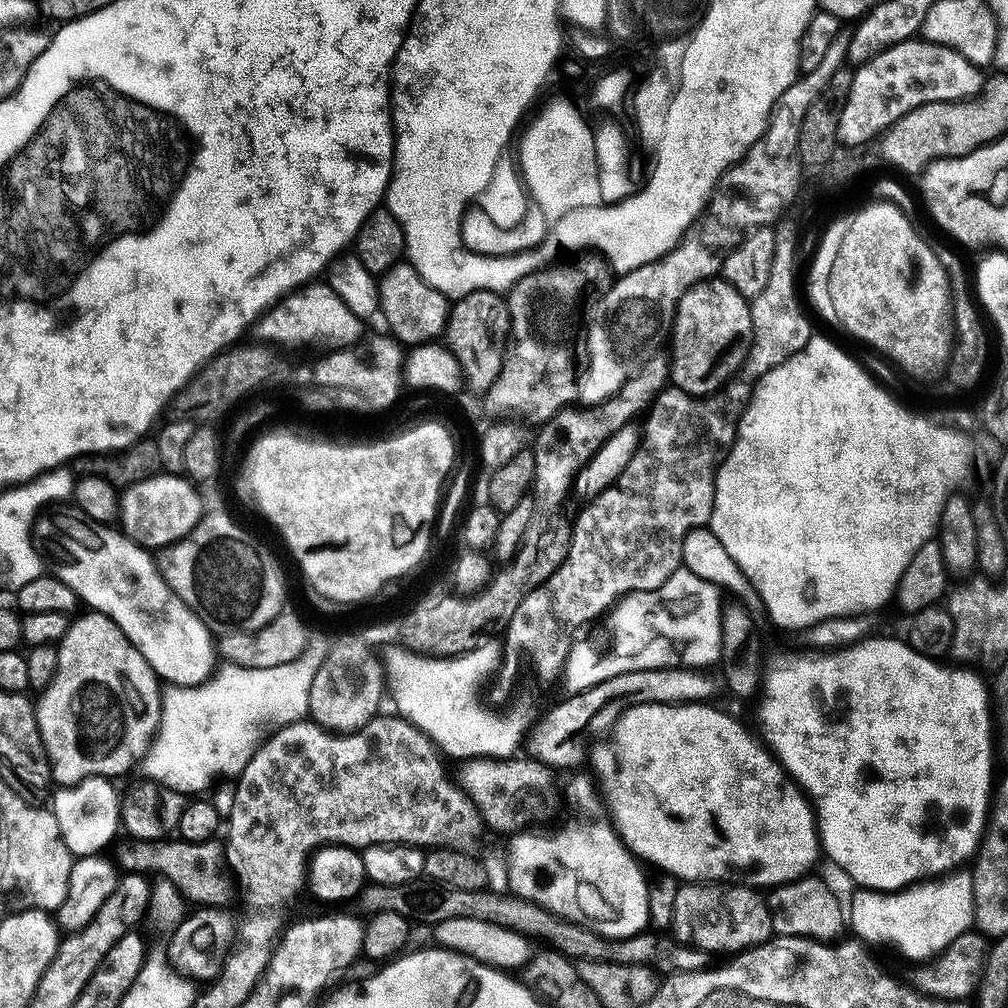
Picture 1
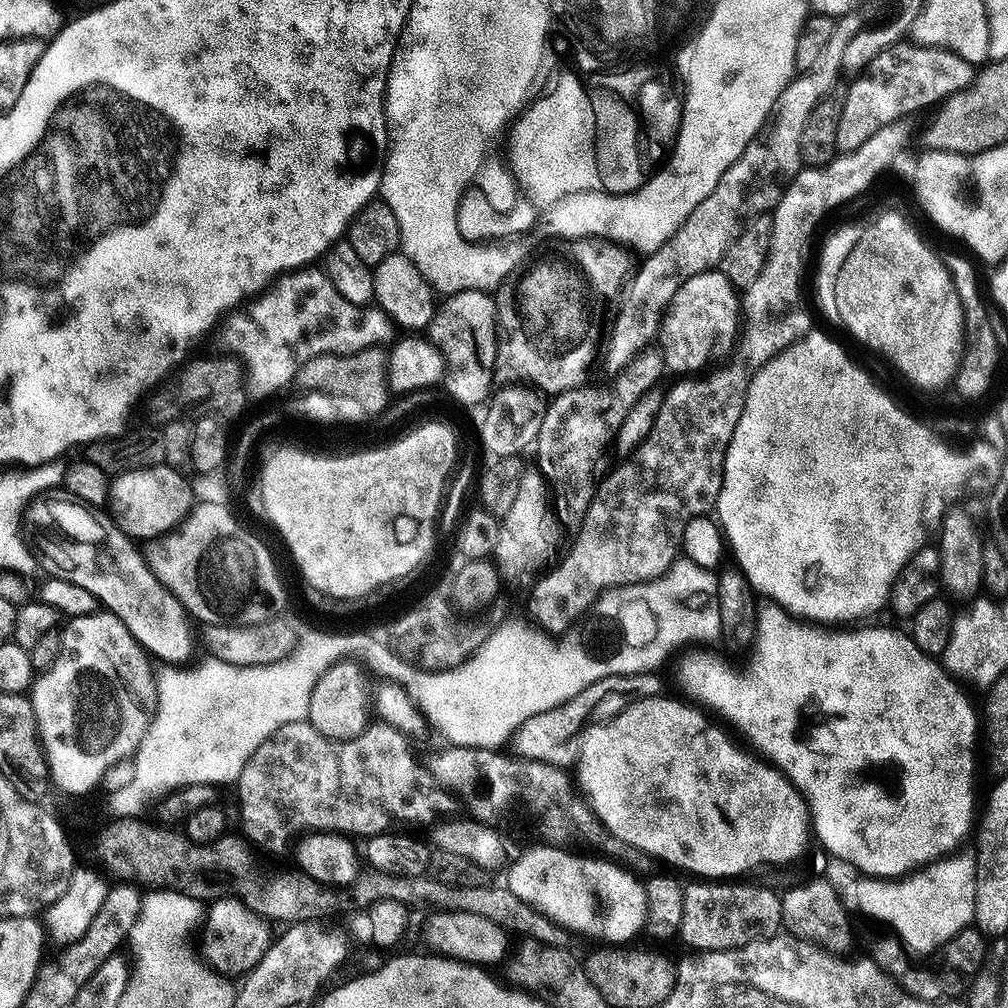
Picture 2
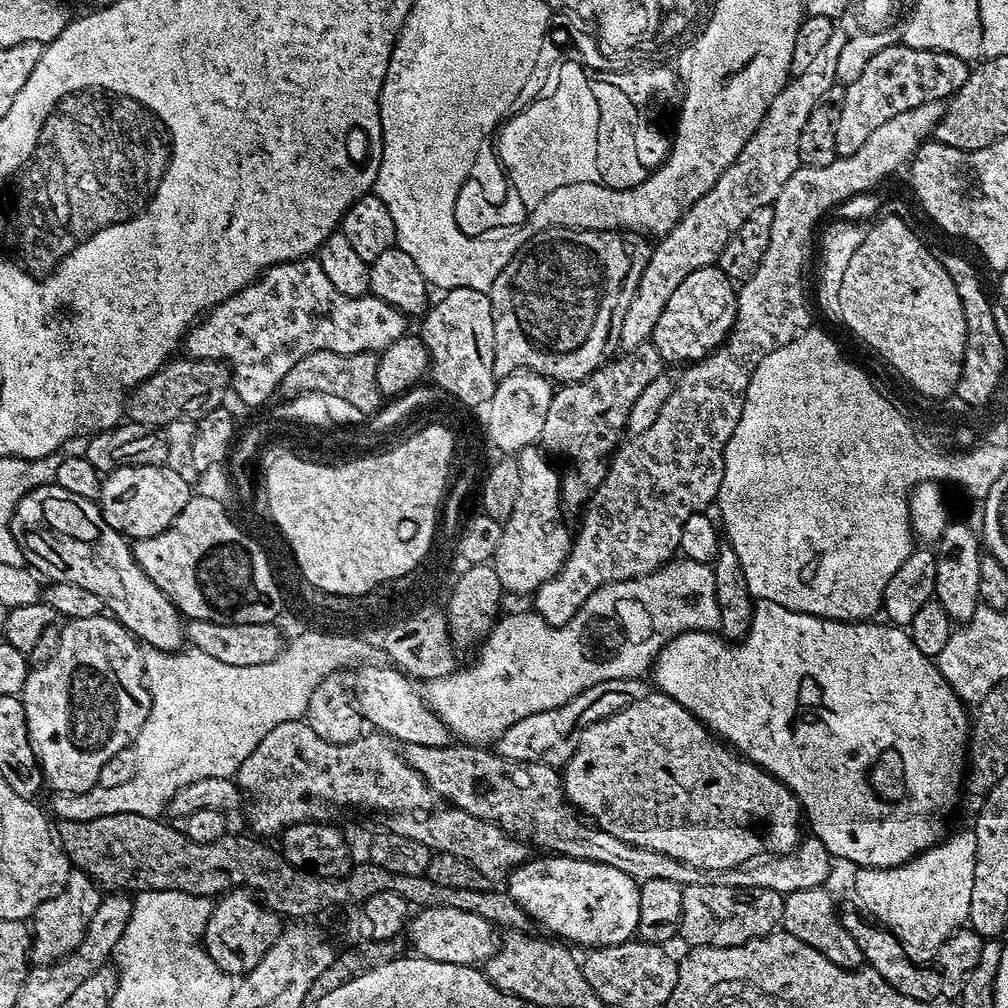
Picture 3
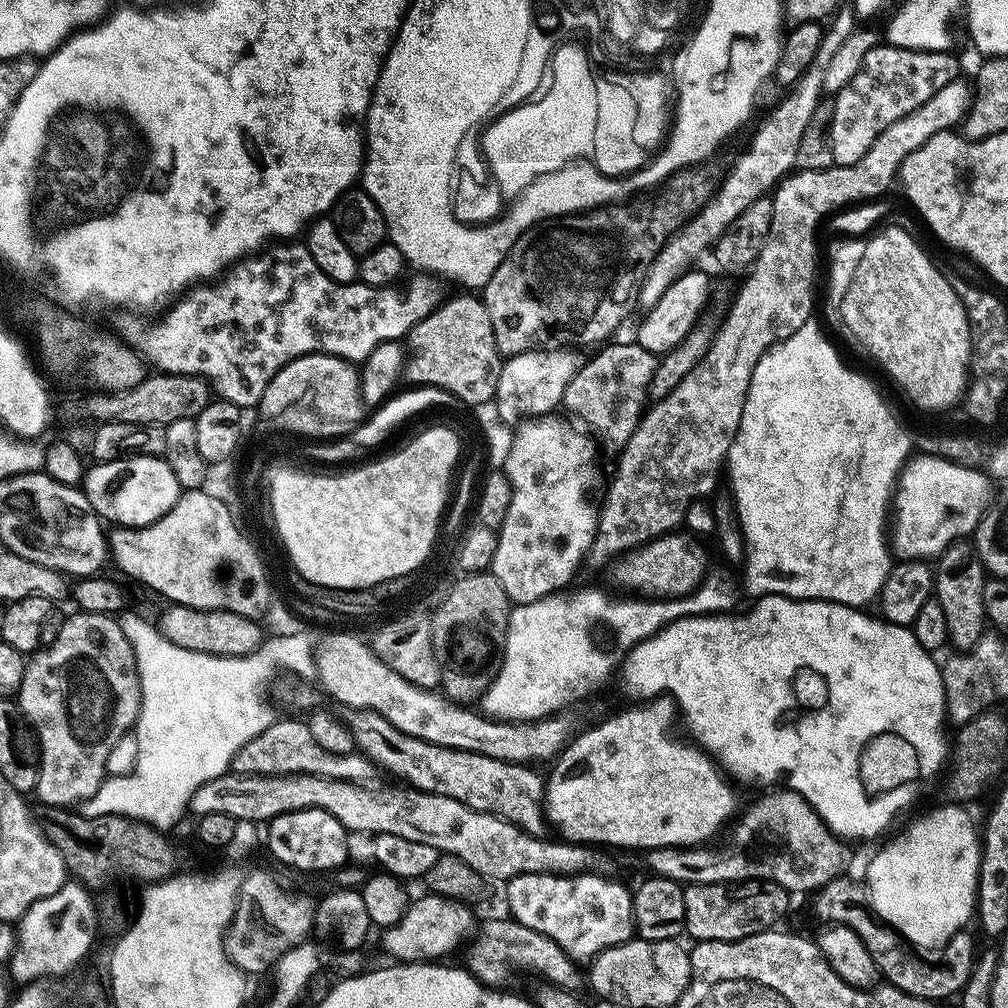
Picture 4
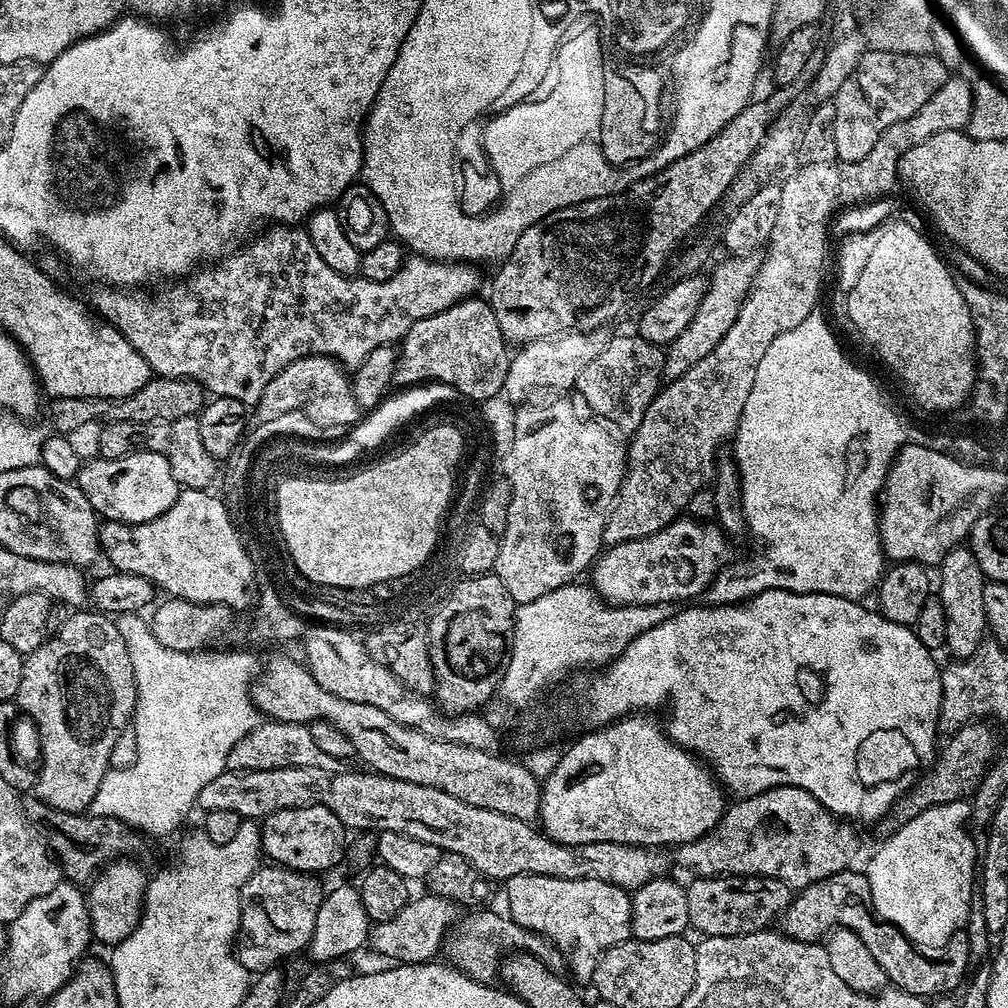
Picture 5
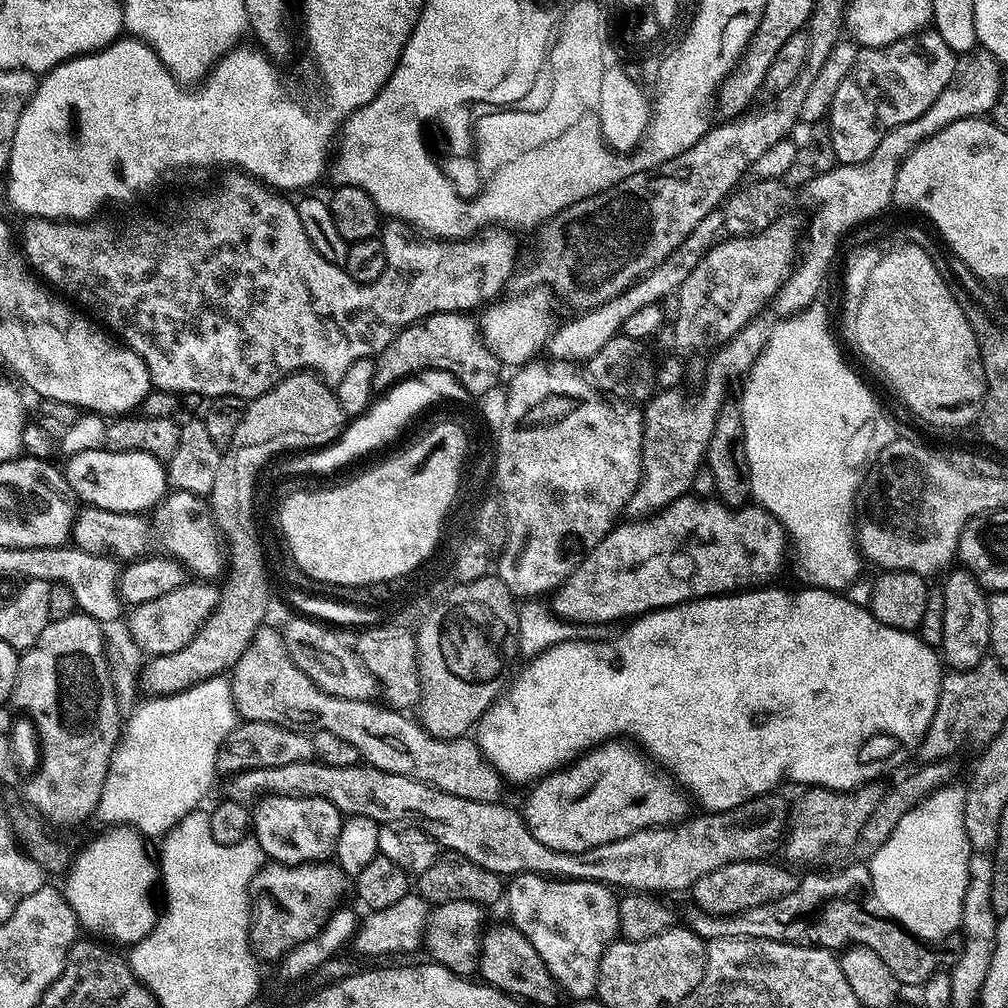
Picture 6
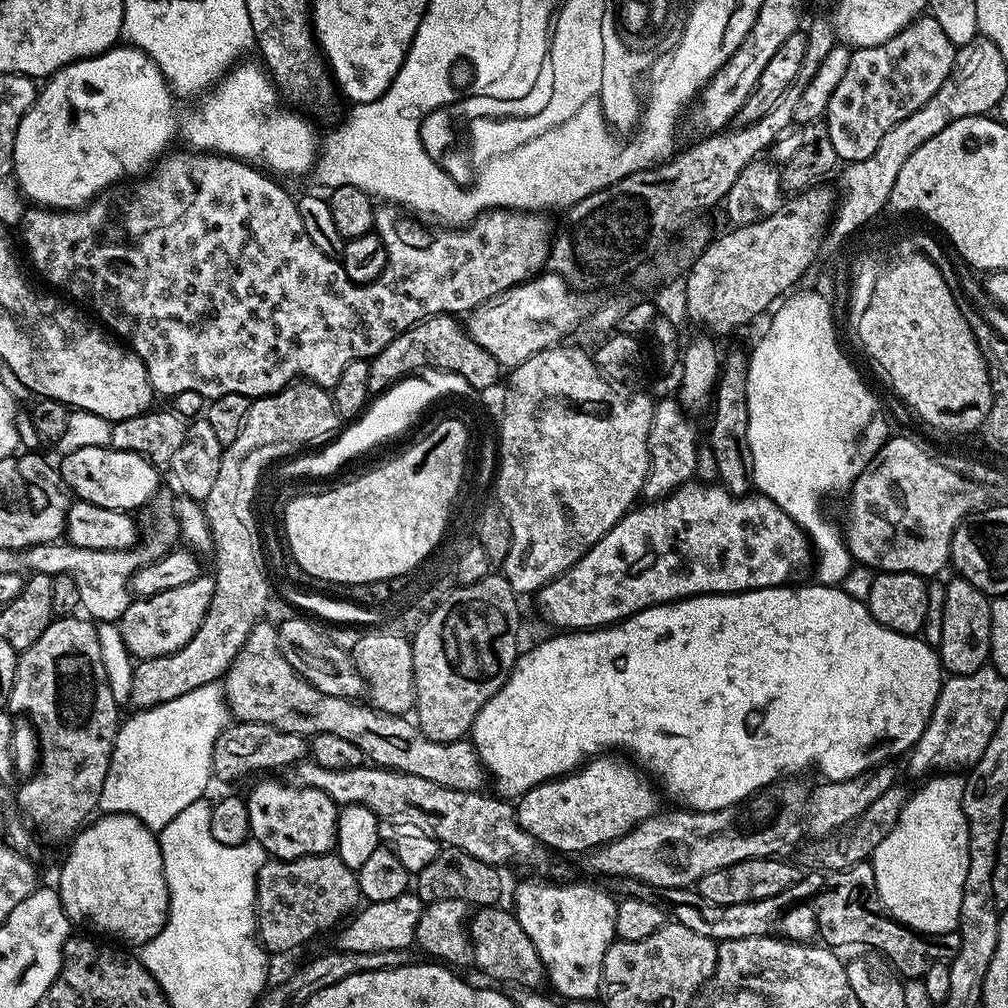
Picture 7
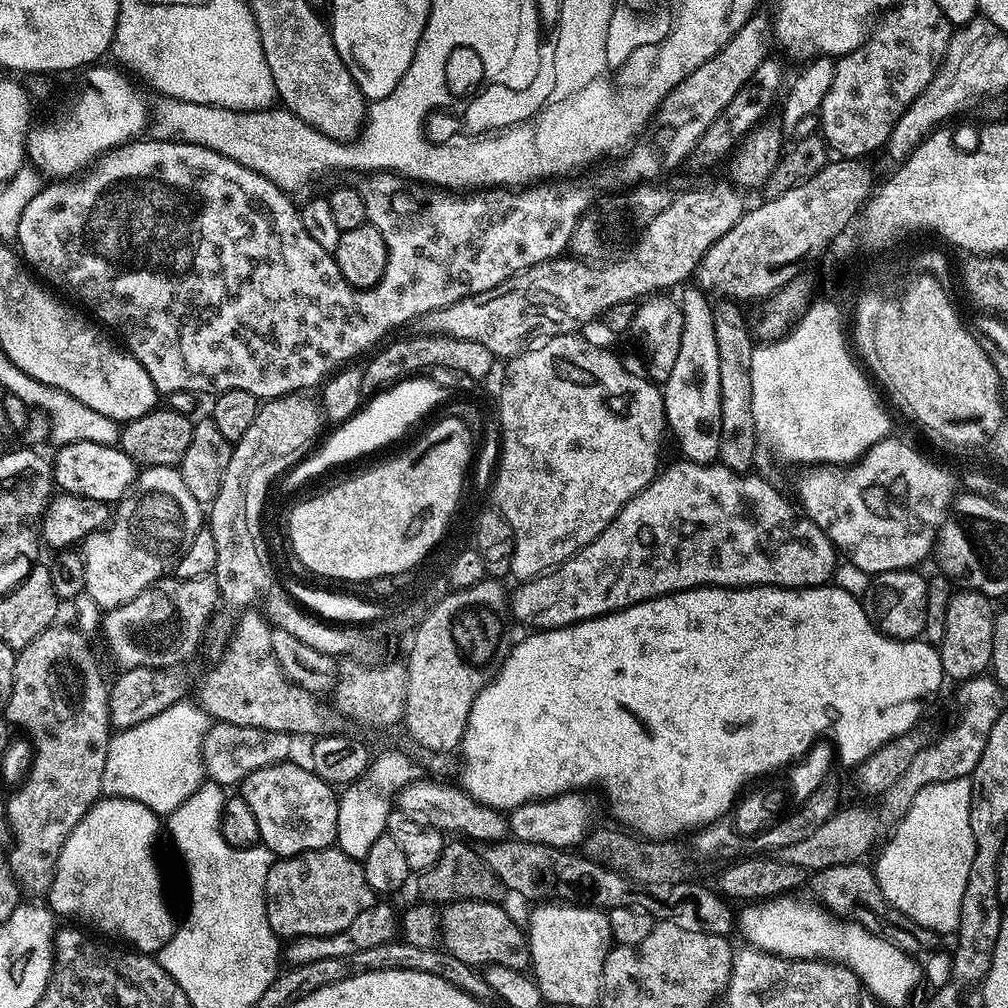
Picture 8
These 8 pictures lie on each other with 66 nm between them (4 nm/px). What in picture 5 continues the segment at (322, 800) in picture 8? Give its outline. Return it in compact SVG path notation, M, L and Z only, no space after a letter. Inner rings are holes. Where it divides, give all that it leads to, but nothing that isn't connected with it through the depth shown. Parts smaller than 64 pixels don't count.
M304 804L301 808L278 810L263 818L259 843L269 861L285 869L309 874L321 874L346 856L346 829L334 813L321 804Z

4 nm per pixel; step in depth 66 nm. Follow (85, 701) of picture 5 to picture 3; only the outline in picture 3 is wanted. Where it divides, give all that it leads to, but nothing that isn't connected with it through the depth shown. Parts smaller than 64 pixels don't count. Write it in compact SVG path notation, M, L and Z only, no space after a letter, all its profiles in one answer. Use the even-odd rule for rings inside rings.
M101 614L94 618L78 618L68 620L65 628L60 632L60 641L56 644L56 653L45 664L40 664L29 671L26 678L26 686L22 693L26 718L28 719L28 733L32 739L32 747L36 749L40 757L40 769L44 771L44 779L47 787L56 794L65 792L87 792L90 788L97 787L99 771L118 750L130 748L135 745L136 735L142 730L146 718L150 714L152 699L148 693L148 686L144 678L144 652L138 643L137 637L133 636L119 620L108 614Z

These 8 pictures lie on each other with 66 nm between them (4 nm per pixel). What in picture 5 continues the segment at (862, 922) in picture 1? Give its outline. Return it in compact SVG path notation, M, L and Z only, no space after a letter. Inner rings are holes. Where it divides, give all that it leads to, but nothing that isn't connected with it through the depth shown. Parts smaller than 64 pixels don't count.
M968 800L930 806L922 810L922 814L910 818L910 822L903 824L894 835L887 837L869 864L866 875L870 886L871 907L881 920L899 928L906 939L921 950L942 947L959 928L961 931L968 923L968 913L974 907L974 881L978 876L978 846L976 850L968 828L970 829Z

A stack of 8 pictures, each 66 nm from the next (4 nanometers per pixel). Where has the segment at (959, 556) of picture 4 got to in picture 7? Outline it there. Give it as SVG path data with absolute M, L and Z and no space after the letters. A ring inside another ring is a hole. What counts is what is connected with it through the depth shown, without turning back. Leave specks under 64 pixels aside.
M949 579L946 584L946 606L942 614L942 642L938 655L945 673L953 676L974 674L985 667L992 655L990 646L990 618L992 606L989 597L969 580Z

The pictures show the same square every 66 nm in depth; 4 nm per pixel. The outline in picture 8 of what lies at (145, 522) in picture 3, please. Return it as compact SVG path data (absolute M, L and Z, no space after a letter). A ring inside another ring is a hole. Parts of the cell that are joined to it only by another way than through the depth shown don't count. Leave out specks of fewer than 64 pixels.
M90 441L74 442L72 445L62 445L55 449L56 457L51 457L52 479L55 487L61 493L82 498L94 498L105 502L119 502L129 495L130 489L138 479L138 465L119 447L95 444Z

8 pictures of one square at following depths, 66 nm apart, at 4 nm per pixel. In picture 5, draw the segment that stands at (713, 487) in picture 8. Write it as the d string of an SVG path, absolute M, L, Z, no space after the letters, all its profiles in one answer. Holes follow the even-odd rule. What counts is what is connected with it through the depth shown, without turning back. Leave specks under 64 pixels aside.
M679 518L668 524L664 529L658 530L656 533L650 534L648 537L640 537L637 540L624 541L621 544L614 544L605 547L595 559L595 563L590 568L590 575L592 574L591 587L594 589L597 596L604 601L605 604L615 604L617 608L622 606L650 606L651 604L670 604L675 605L676 600L684 600L680 602L692 602L695 596L703 597L707 593L708 587L711 586L713 578L719 575L722 568L729 563L728 560L728 544L730 544L729 537L720 530L715 523L701 523L699 520L691 518Z

